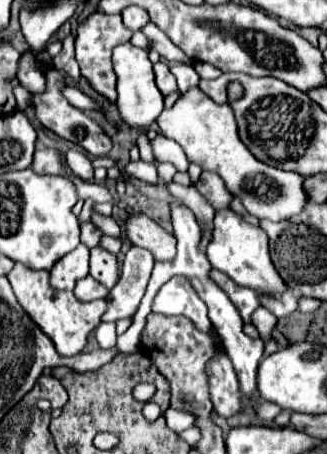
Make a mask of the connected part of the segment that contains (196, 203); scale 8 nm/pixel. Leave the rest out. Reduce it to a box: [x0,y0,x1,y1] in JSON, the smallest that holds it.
[168,182,214,232]

